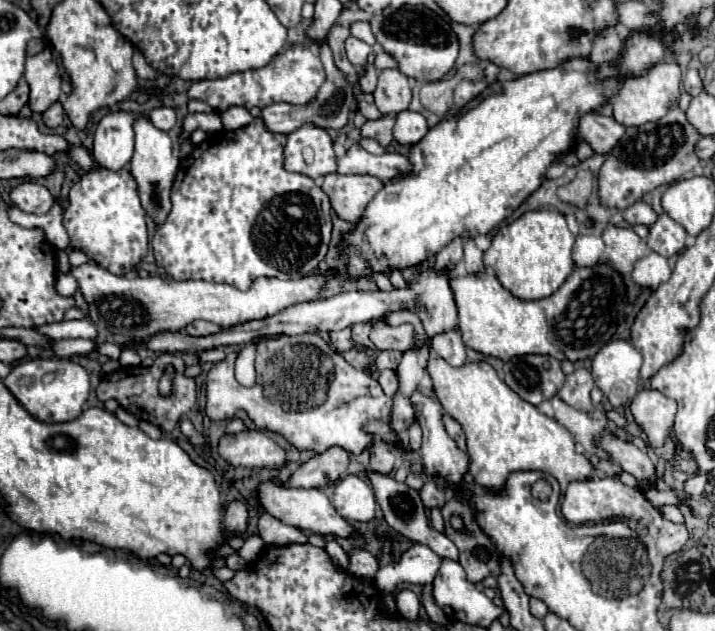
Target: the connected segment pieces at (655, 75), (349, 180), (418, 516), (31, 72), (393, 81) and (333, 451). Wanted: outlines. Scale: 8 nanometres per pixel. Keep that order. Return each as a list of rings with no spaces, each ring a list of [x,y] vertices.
[[[663,61],[647,69],[645,75],[631,75],[623,81],[619,93],[615,95],[613,103],[613,117],[625,127],[639,127],[649,121],[659,121],[669,107],[677,101],[681,89],[681,67],[675,61]]]
[[[329,173],[321,189],[329,195],[337,217],[349,223],[359,223],[367,203],[379,193],[383,183],[371,175],[341,175]]]
[[[369,473],[371,481],[373,481],[373,489],[375,489],[375,497],[377,503],[381,505],[383,517],[387,521],[387,525],[401,533],[403,537],[415,541],[415,543],[423,543],[427,547],[431,547],[437,555],[441,555],[443,559],[451,559],[451,561],[459,561],[459,551],[455,547],[455,543],[451,539],[447,539],[443,533],[437,533],[431,525],[429,525],[429,517],[427,517],[427,509],[421,503],[421,497],[415,489],[409,489],[405,483],[397,483],[391,475],[381,475],[381,473]]]
[[[43,49],[25,61],[25,81],[29,83],[29,109],[43,113],[49,105],[59,101],[61,97],[61,77],[59,67],[53,59],[51,49]]]
[[[383,69],[379,73],[379,83],[375,89],[375,105],[381,113],[397,115],[409,109],[411,103],[411,85],[409,79],[399,73],[399,69]]]
[[[331,447],[303,463],[283,485],[285,487],[323,487],[329,481],[341,479],[349,465],[349,453],[341,447]]]

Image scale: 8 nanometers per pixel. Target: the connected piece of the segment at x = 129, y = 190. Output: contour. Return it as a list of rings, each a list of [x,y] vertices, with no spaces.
[[[127,167],[119,171],[97,169],[81,175],[79,183],[69,191],[69,207],[65,209],[63,225],[69,233],[71,247],[85,251],[97,265],[113,275],[131,273],[149,247],[145,211],[139,203],[135,177],[131,177]]]

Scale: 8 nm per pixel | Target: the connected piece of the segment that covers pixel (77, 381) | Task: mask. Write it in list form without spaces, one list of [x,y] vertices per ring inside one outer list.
[[[29,359],[11,369],[3,381],[15,399],[39,421],[73,421],[83,411],[89,397],[89,375],[87,371],[65,359]]]

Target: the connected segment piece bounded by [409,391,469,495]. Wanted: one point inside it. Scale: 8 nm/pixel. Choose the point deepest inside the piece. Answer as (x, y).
(440, 456)

